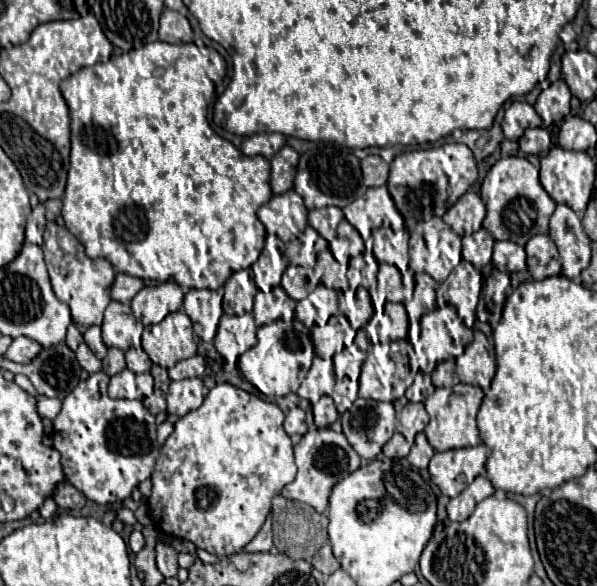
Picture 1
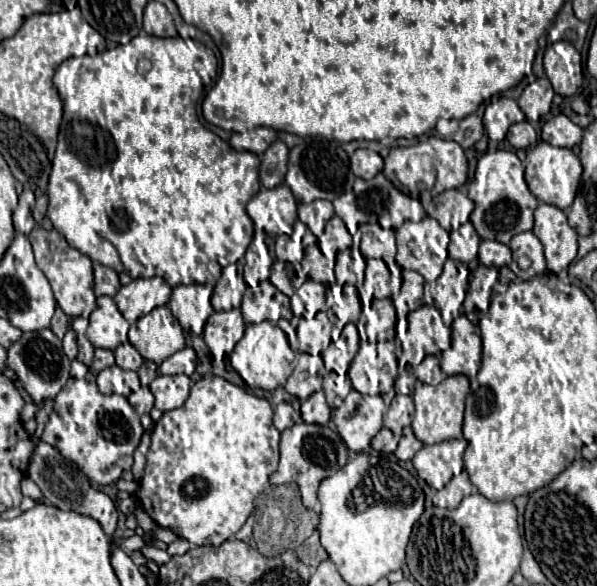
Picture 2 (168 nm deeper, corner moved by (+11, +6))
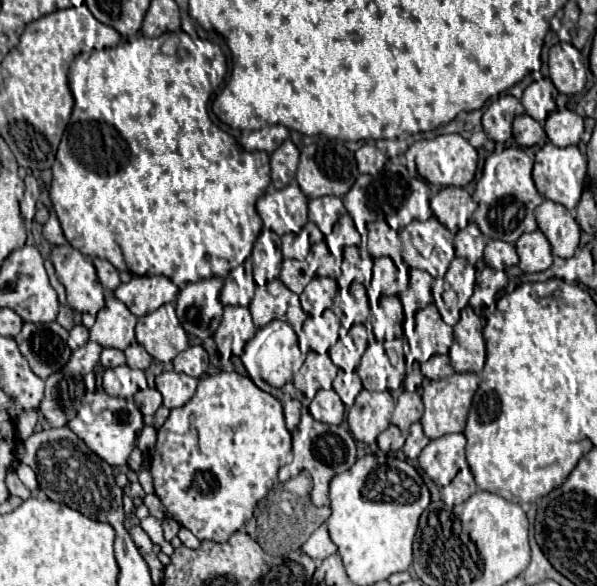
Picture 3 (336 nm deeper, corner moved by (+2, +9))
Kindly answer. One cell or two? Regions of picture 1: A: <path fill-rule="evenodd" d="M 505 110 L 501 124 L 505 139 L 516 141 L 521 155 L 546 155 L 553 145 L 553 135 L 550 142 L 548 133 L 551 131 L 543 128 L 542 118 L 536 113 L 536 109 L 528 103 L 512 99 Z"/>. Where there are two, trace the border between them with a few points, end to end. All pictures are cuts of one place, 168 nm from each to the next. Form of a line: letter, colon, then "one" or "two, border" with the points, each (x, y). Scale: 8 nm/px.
A: two, border (542, 128), (527, 128), (519, 136), (518, 141)

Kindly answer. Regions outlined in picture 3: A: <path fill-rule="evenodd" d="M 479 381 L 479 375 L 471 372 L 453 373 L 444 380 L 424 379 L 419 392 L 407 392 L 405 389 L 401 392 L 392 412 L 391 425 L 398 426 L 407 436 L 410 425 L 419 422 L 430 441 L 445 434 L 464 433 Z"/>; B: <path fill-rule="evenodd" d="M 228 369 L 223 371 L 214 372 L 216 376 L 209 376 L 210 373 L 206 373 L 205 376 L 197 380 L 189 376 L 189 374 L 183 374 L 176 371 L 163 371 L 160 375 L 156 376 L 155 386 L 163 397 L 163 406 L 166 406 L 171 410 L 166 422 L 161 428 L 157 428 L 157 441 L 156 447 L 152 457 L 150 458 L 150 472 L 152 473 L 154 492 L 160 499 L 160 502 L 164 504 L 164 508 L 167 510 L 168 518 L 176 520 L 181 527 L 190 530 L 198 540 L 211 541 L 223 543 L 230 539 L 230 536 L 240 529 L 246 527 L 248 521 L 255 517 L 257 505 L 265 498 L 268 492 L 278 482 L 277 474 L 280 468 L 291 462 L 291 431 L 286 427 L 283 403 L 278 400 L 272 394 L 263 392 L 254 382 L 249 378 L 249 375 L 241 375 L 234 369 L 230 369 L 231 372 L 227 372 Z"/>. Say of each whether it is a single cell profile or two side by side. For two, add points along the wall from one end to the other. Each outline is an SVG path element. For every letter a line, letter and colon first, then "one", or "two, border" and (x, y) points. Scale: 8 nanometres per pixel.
A: two, border (420, 391), (424, 408), (419, 421)
B: two, border (198, 380), (193, 395), (183, 405), (171, 410)

